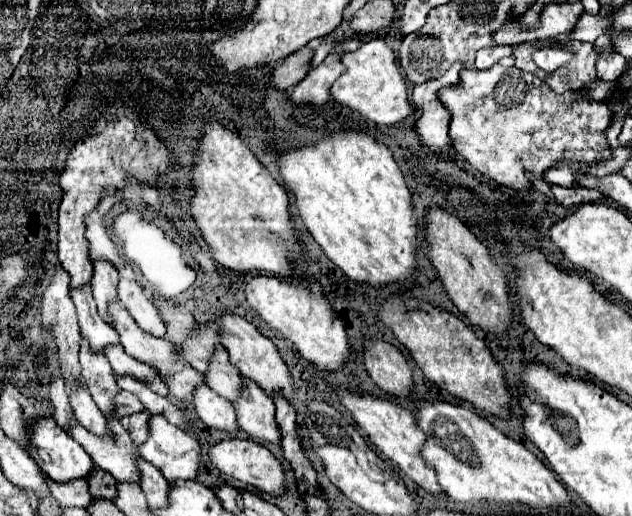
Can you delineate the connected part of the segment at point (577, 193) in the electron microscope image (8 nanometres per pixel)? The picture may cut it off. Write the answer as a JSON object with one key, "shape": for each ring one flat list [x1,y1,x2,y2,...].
{"shape":[[551,186,553,190,553,196,559,204,567,206,567,208,575,208,579,204,585,204,585,202,595,202,601,198,599,192,595,190,587,190,587,188,579,188,579,186,573,186,573,188,563,188,563,186]]}

